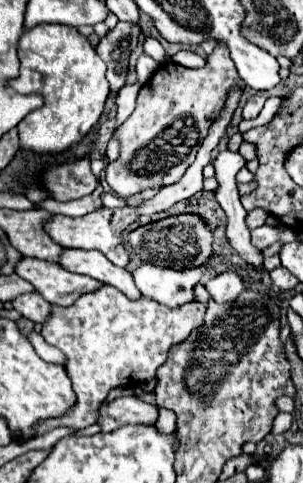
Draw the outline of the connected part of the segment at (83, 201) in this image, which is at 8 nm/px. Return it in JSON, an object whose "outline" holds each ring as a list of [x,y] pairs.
{"outline":[[[99,181],[95,191],[90,195],[84,196],[83,198],[65,203],[54,199],[46,199],[37,204],[37,207],[45,209],[52,214],[63,214],[71,217],[84,216],[85,214],[98,210],[104,206],[100,200],[100,196],[103,192],[104,189]]]}

